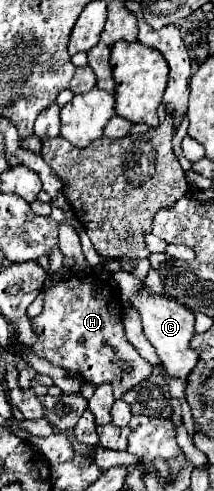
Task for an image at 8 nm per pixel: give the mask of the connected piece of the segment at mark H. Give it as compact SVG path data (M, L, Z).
M71 272L63 283L51 287L45 295L41 315L33 317L33 329L39 341L33 351L49 363L83 377L87 383L113 385L113 397L121 399L129 389L147 379L153 367L129 345L123 326L123 305L113 287L93 275Z

